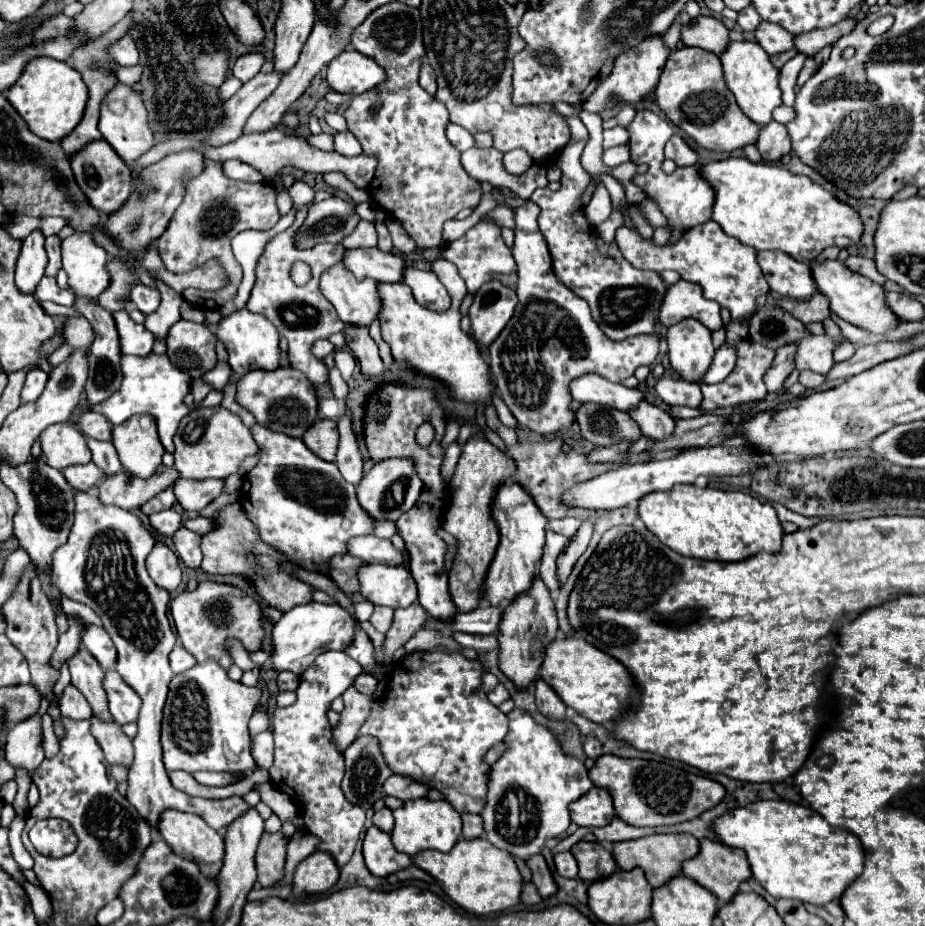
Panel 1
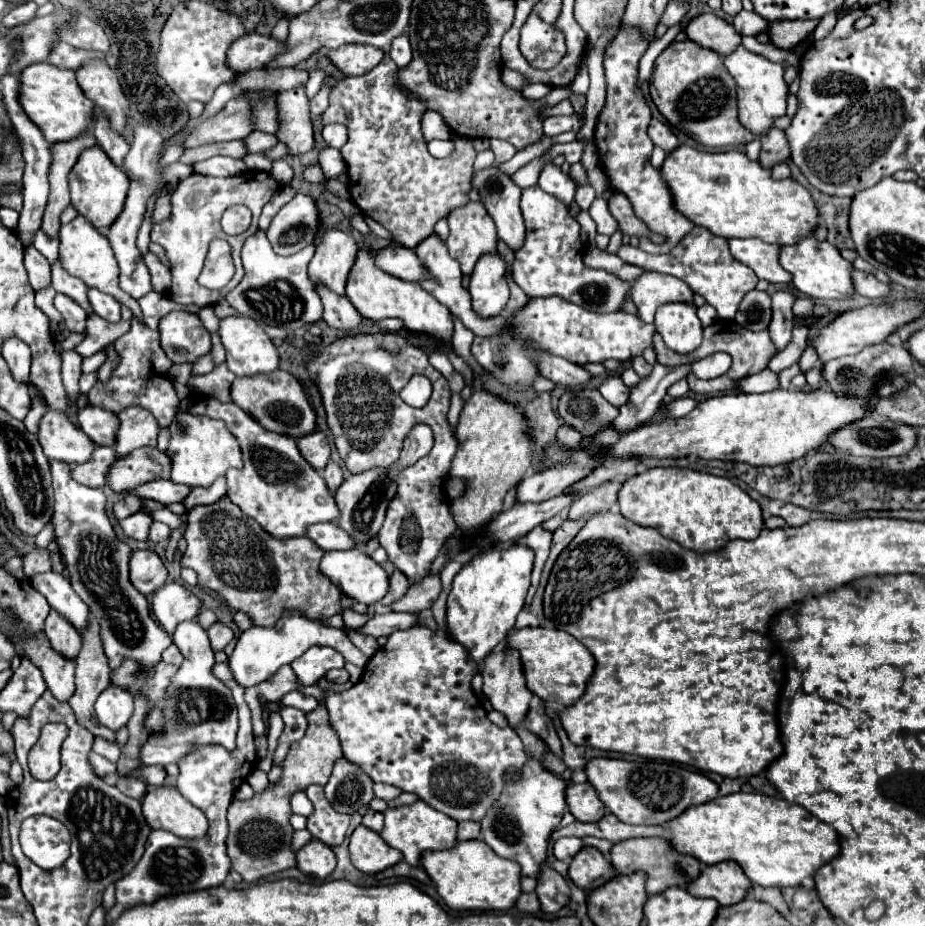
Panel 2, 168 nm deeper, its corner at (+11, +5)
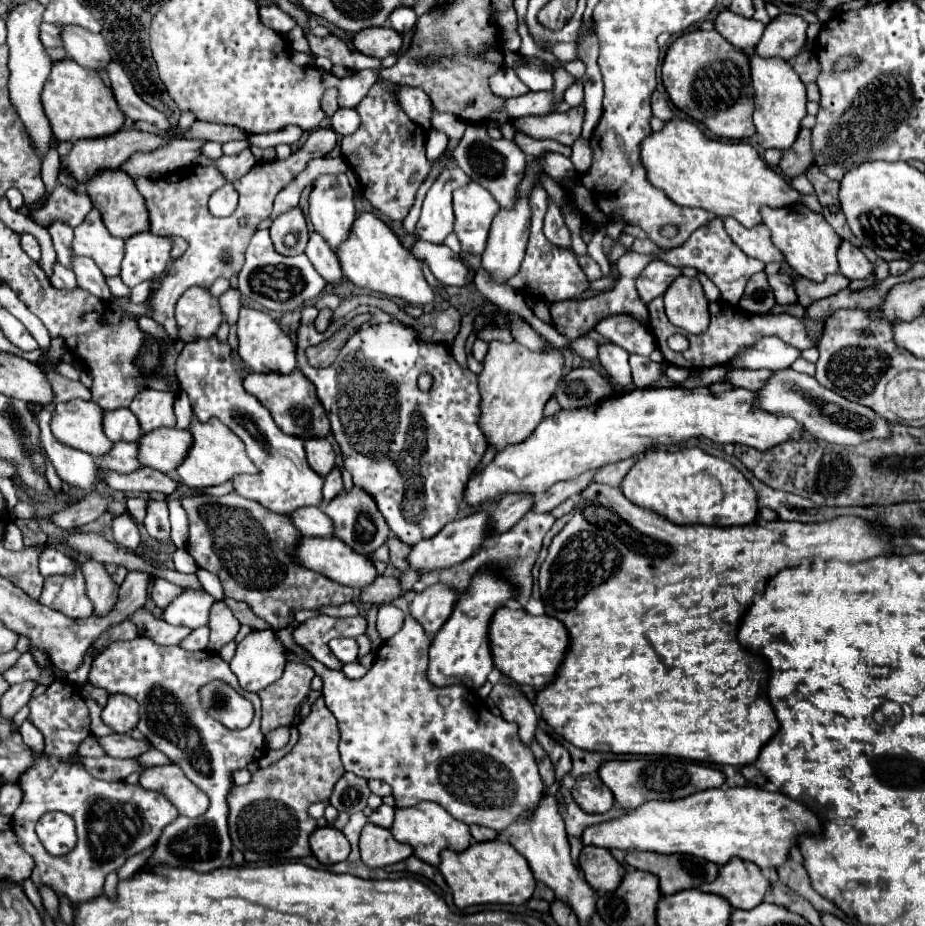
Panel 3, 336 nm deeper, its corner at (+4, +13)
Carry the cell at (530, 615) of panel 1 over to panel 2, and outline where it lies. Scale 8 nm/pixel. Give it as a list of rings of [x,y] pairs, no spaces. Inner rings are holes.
[[[505,647],[501,651],[491,653],[483,661],[481,677],[483,677],[483,693],[489,699],[489,703],[493,705],[493,709],[507,717],[509,727],[519,725],[525,719],[525,715],[529,711],[529,701],[533,697],[533,693],[525,685],[525,675],[523,675],[523,667],[519,661],[519,653],[513,649],[505,649]]]

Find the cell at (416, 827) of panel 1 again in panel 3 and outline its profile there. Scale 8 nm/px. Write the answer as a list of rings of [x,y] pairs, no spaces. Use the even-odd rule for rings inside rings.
[[[422,801],[420,805],[414,805],[412,809],[396,809],[396,819],[392,825],[392,835],[400,843],[408,843],[414,849],[414,855],[430,865],[440,863],[440,851],[452,849],[452,851],[464,851],[470,845],[470,831],[468,825],[462,821],[456,821],[444,807],[436,803]]]

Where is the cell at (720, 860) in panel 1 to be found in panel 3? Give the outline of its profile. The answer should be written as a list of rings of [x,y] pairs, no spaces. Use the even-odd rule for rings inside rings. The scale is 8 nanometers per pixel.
[[[732,859],[720,867],[720,877],[708,883],[706,891],[724,897],[736,909],[752,909],[762,903],[768,887],[768,879],[756,865]]]

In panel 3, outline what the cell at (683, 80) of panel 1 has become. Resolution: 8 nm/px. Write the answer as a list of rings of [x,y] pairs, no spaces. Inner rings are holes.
[[[690,31],[680,35],[666,51],[662,85],[680,111],[706,125],[716,137],[748,139],[756,133],[752,125],[754,91],[748,55],[730,45],[718,31]]]

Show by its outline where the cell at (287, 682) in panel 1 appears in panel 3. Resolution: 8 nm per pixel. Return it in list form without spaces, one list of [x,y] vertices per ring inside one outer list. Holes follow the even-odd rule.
[[[288,661],[284,675],[262,689],[262,733],[268,733],[282,725],[292,725],[296,719],[296,705],[300,705],[310,693],[310,681],[314,671],[302,661]]]

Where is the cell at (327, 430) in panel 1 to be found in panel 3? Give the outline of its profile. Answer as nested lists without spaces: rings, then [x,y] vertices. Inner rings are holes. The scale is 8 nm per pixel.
[[[326,437],[308,439],[304,443],[304,447],[306,447],[308,463],[316,473],[320,473],[324,477],[334,469],[334,457],[336,455],[334,455],[334,449],[332,449],[332,445],[330,445],[330,441]]]

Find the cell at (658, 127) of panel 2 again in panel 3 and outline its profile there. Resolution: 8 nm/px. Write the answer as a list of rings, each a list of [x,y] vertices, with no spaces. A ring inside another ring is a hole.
[[[656,91],[656,93],[652,95],[652,113],[654,113],[654,117],[658,117],[662,123],[666,123],[666,121],[672,119],[672,109],[670,109],[670,105],[668,105],[668,101],[666,101],[666,95],[660,93],[660,91]]]

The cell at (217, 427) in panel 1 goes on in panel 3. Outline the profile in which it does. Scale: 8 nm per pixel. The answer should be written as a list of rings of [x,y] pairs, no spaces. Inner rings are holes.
[[[192,415],[188,431],[192,433],[194,445],[190,447],[186,459],[176,469],[180,481],[194,489],[204,489],[212,485],[222,485],[224,481],[230,481],[238,473],[258,473],[256,465],[250,461],[250,457],[244,451],[244,443],[236,433],[232,433],[220,419],[208,419],[208,423],[198,421],[196,415]]]

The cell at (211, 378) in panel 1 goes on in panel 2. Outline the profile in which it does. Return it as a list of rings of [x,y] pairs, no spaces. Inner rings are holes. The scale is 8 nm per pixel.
[[[213,333],[213,349],[211,349],[211,355],[213,355],[215,365],[219,365],[219,363],[225,361],[225,349],[223,349],[221,339],[219,339],[219,333]]]

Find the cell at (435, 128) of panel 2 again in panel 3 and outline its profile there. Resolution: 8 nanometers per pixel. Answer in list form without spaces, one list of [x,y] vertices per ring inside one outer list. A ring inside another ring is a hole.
[[[400,87],[398,89],[398,103],[400,107],[408,113],[408,117],[412,121],[416,121],[418,125],[422,125],[424,129],[430,129],[432,123],[432,101],[428,101],[428,97],[424,95],[424,91],[420,89],[412,89],[412,87]]]

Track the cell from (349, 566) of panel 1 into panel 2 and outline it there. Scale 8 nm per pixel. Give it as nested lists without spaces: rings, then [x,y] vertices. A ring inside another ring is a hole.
[[[227,497],[213,505],[193,507],[183,537],[187,551],[181,565],[197,571],[199,585],[219,593],[231,609],[247,613],[253,625],[273,627],[283,611],[299,611],[307,619],[321,621],[343,611],[341,591],[319,573],[323,549],[317,549],[307,537],[271,537]]]

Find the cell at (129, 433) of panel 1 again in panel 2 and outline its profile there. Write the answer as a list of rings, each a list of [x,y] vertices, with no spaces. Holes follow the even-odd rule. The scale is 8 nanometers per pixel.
[[[133,405],[119,413],[121,427],[117,431],[115,451],[119,457],[125,457],[139,447],[155,447],[159,435],[159,423],[147,409]]]

